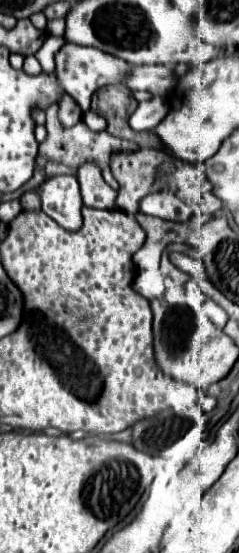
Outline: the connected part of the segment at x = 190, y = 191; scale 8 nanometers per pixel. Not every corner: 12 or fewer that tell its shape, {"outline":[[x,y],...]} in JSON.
{"outline":[[164,150],[112,152],[116,208],[172,190],[212,216],[222,202],[198,164]]}

